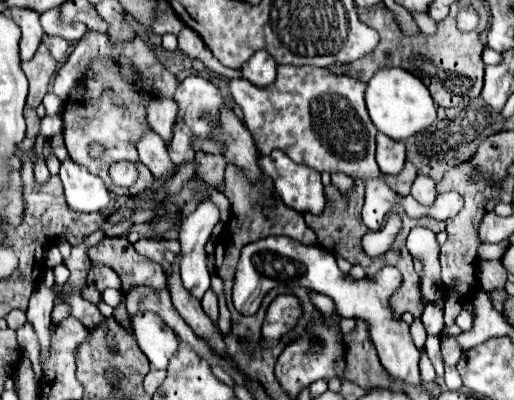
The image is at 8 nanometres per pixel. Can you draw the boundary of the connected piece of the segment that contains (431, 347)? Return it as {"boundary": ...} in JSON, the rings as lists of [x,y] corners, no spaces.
{"boundary":[[[428,336],[424,348],[426,348],[426,354],[428,354],[428,358],[432,360],[432,364],[434,364],[434,368],[436,368],[438,382],[442,382],[444,362],[442,362],[442,356],[440,356],[440,338],[438,338],[438,336]]]}

